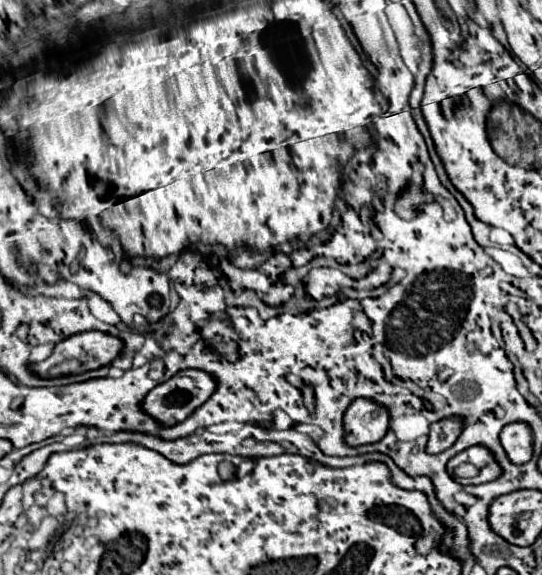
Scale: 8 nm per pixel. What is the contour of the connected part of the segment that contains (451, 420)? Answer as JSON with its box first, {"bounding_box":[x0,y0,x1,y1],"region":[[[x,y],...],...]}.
{"bounding_box":[426,416,466,454],"region":[[[448,416],[448,418],[442,418],[434,424],[430,424],[430,434],[428,434],[430,440],[428,440],[426,450],[430,454],[440,454],[446,448],[450,448],[462,434],[464,422],[466,420],[462,416]]]}

